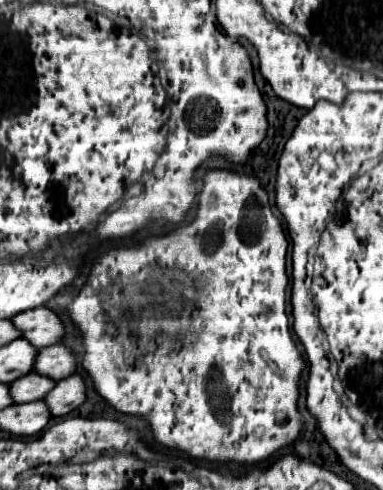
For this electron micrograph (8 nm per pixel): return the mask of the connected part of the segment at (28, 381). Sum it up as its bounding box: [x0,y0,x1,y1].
[11,373,55,403]

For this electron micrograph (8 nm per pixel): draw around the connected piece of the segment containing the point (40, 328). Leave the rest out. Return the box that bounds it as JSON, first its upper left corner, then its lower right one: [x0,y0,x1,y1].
[11,307,65,347]

